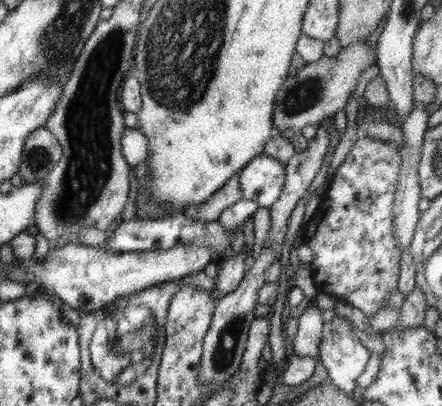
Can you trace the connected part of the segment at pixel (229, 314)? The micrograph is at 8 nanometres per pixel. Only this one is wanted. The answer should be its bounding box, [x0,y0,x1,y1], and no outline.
[198,249,277,387]

